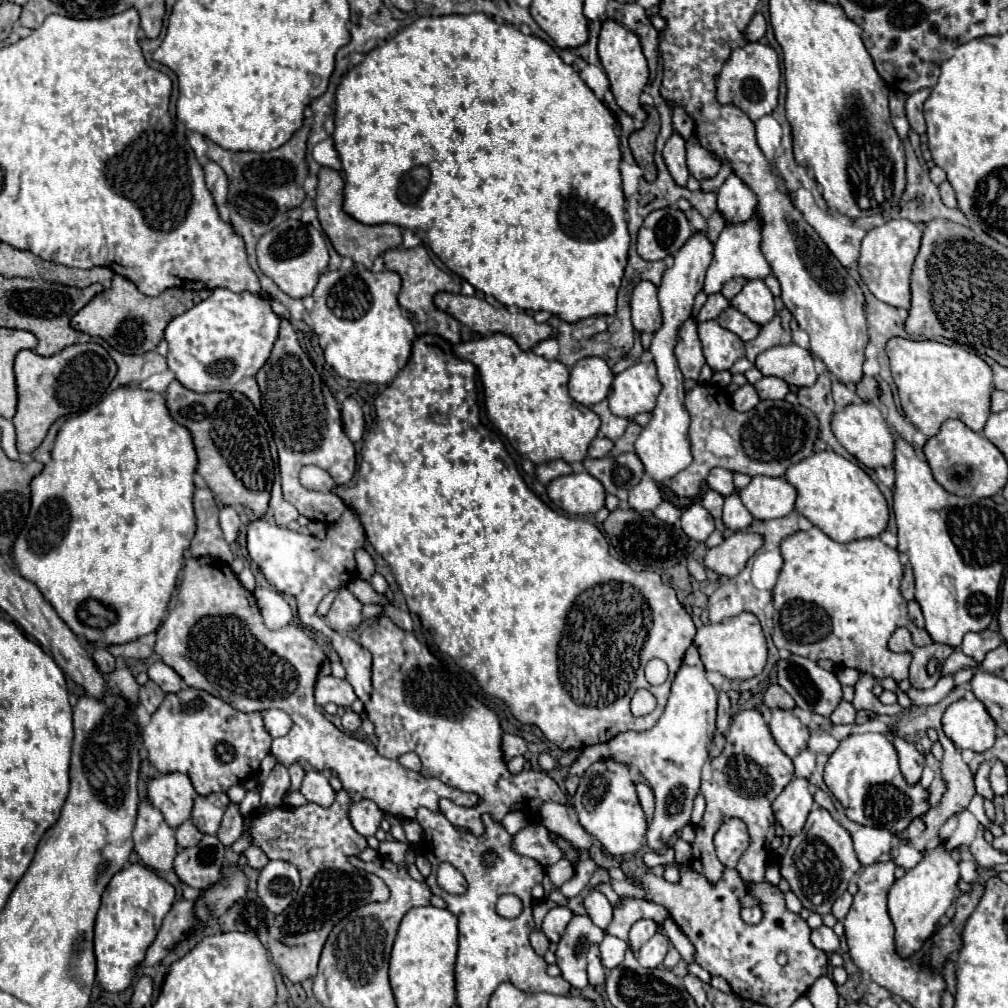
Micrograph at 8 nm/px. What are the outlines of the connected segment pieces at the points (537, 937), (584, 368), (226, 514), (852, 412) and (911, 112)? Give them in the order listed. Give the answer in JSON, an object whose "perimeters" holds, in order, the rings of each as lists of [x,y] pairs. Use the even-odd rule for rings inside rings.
{"perimeters":[[[[535,928],[535,930],[531,932],[529,940],[531,940],[531,946],[533,946],[533,950],[535,950],[539,956],[543,956],[543,954],[549,950],[549,940],[545,938],[545,934],[543,934],[539,928]]],[[[583,358],[571,368],[569,396],[575,402],[591,408],[607,398],[611,382],[613,372],[601,358]]],[[[221,508],[221,514],[219,514],[219,520],[221,520],[221,530],[225,534],[225,540],[231,544],[237,540],[237,532],[239,532],[239,516],[233,508]]],[[[871,402],[847,404],[845,408],[835,410],[831,416],[831,430],[835,438],[841,442],[841,446],[867,468],[893,466],[893,432],[887,428],[887,422],[883,420],[875,404]]],[[[929,88],[917,90],[907,98],[905,104],[905,112],[907,112],[907,120],[911,124],[911,130],[915,130],[917,134],[925,134],[925,120],[923,120],[923,102],[929,96]]]]}

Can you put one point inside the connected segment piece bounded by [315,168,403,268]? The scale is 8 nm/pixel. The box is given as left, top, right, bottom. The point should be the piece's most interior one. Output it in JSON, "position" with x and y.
{"position":[361,243]}

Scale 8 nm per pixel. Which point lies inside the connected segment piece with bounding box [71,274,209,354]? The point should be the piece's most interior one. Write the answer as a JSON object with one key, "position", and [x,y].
{"position":[133,323]}

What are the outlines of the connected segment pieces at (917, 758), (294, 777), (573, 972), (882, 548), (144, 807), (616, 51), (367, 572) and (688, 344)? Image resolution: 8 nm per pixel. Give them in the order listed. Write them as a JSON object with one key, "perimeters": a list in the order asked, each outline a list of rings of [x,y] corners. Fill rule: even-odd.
{"perimeters":[[[[891,734],[893,736],[893,744],[895,744],[895,750],[899,754],[899,766],[901,766],[901,774],[905,776],[905,780],[909,784],[915,784],[919,782],[921,778],[921,772],[923,772],[923,766],[925,766],[925,754],[923,750],[909,742],[907,738],[899,736],[899,734]]],[[[293,764],[293,766],[289,766],[289,774],[291,774],[291,786],[289,786],[289,792],[299,792],[301,780],[303,780],[303,776],[305,776],[303,768],[301,768],[299,764]]],[[[573,916],[569,922],[565,934],[561,936],[561,942],[557,946],[557,966],[561,968],[561,976],[577,990],[583,990],[587,982],[587,948],[589,944],[599,944],[603,940],[605,932],[597,928],[589,916]]],[[[819,528],[807,532],[795,532],[781,542],[781,556],[785,560],[777,584],[773,588],[773,642],[777,648],[789,650],[793,654],[811,658],[811,660],[831,660],[839,668],[855,668],[859,672],[869,672],[877,680],[891,676],[895,682],[901,682],[909,676],[911,654],[891,652],[887,642],[891,634],[903,626],[911,632],[915,646],[931,644],[931,636],[917,628],[907,616],[907,600],[901,596],[899,582],[903,578],[903,564],[895,548],[889,548],[879,538],[861,538],[847,544],[831,540]]],[[[147,800],[139,804],[133,842],[135,852],[147,868],[155,872],[169,872],[173,868],[173,858],[177,856],[175,830],[165,824],[161,812],[157,812]]],[[[615,20],[603,22],[601,32],[599,32],[599,60],[607,72],[607,78],[611,82],[611,92],[613,92],[619,108],[625,110],[635,120],[645,120],[647,114],[639,104],[639,96],[643,92],[643,86],[649,80],[649,68],[647,68],[647,60],[641,52],[641,44],[639,44],[637,36]]],[[[363,548],[356,550],[355,559],[357,568],[359,568],[359,576],[363,580],[369,580],[375,574],[375,562],[373,562],[371,556]]],[[[689,318],[677,334],[677,346],[675,346],[675,356],[679,362],[679,368],[685,378],[699,378],[699,372],[705,364],[703,352],[701,352],[701,342],[697,336],[697,322]]]]}

